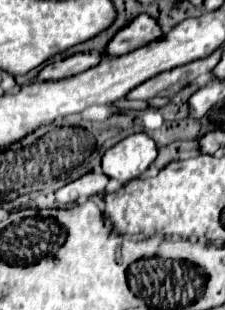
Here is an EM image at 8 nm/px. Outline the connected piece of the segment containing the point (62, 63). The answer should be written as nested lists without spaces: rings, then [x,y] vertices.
[[[78,52],[66,60],[58,60],[54,64],[48,64],[42,72],[40,78],[42,80],[60,80],[60,78],[68,78],[74,74],[80,74],[96,64],[100,64],[100,60],[104,58],[104,52]]]

